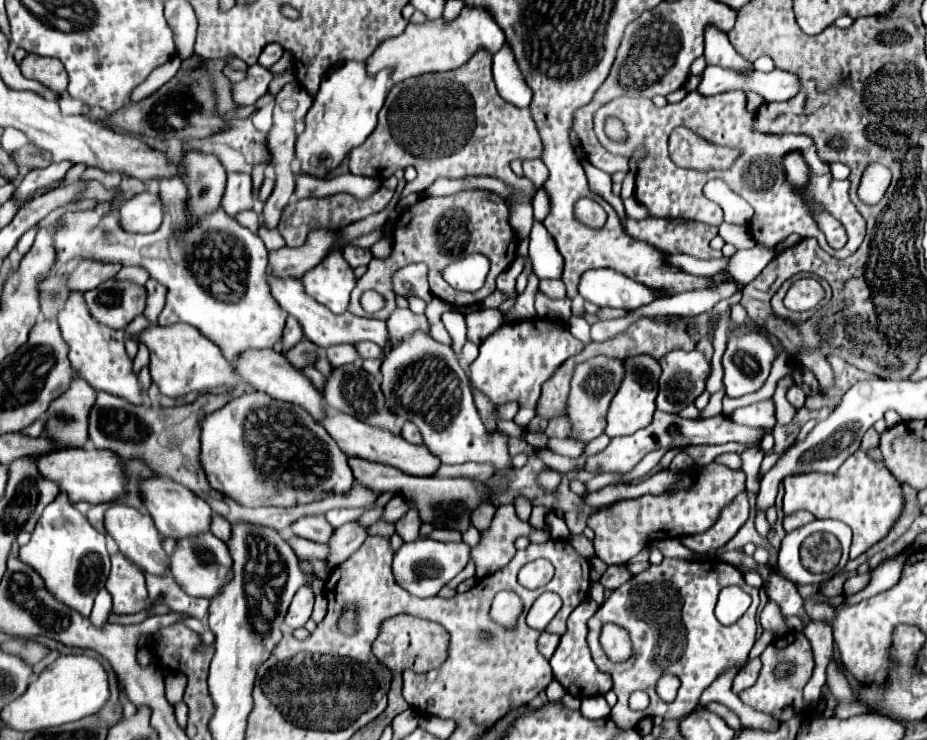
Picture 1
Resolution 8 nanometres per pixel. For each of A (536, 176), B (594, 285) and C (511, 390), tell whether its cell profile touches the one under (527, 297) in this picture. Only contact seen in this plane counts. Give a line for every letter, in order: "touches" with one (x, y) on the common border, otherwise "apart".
A: apart
B: apart
C: touches (519, 321)

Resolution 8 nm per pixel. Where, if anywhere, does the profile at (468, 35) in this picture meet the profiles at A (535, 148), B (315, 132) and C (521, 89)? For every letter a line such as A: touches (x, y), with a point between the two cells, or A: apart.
A: touches (443, 71)
B: touches (378, 72)
C: touches (500, 48)

